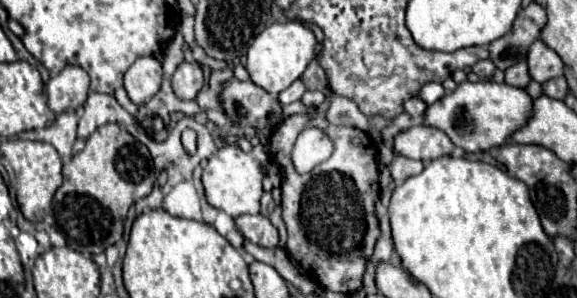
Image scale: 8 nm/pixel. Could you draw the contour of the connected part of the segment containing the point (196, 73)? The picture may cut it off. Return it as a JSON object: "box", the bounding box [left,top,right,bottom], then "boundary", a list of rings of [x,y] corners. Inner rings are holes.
{"box":[172,63,204,101],"boundary":[[[182,63],[176,73],[172,75],[172,89],[174,95],[182,101],[186,99],[196,99],[198,91],[204,87],[204,73],[198,63]]]}

